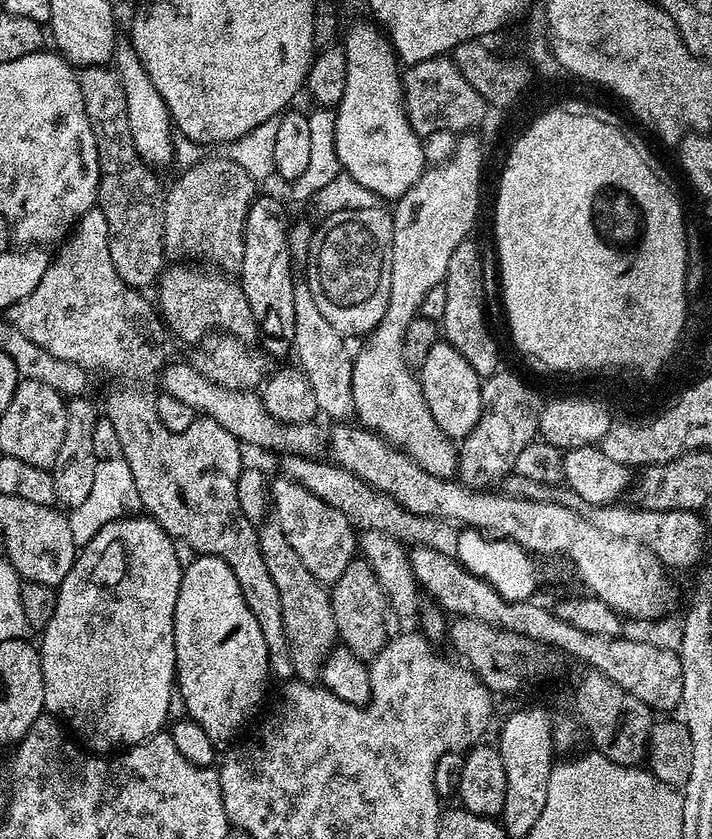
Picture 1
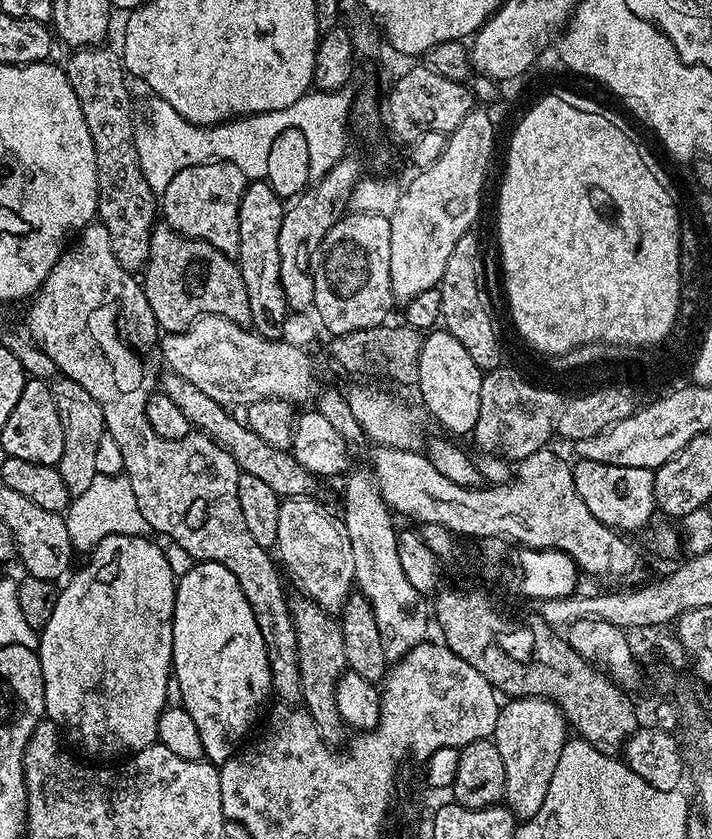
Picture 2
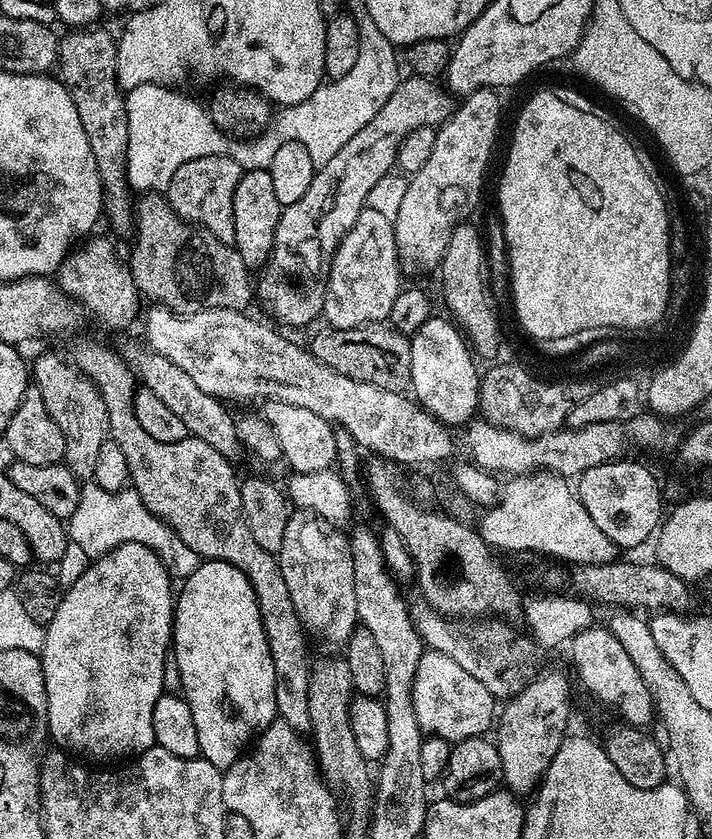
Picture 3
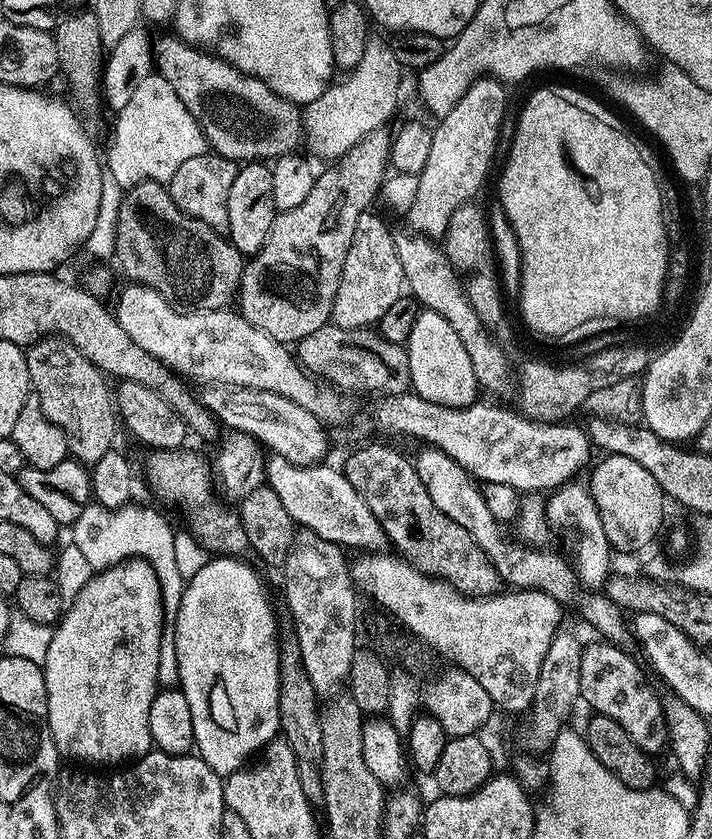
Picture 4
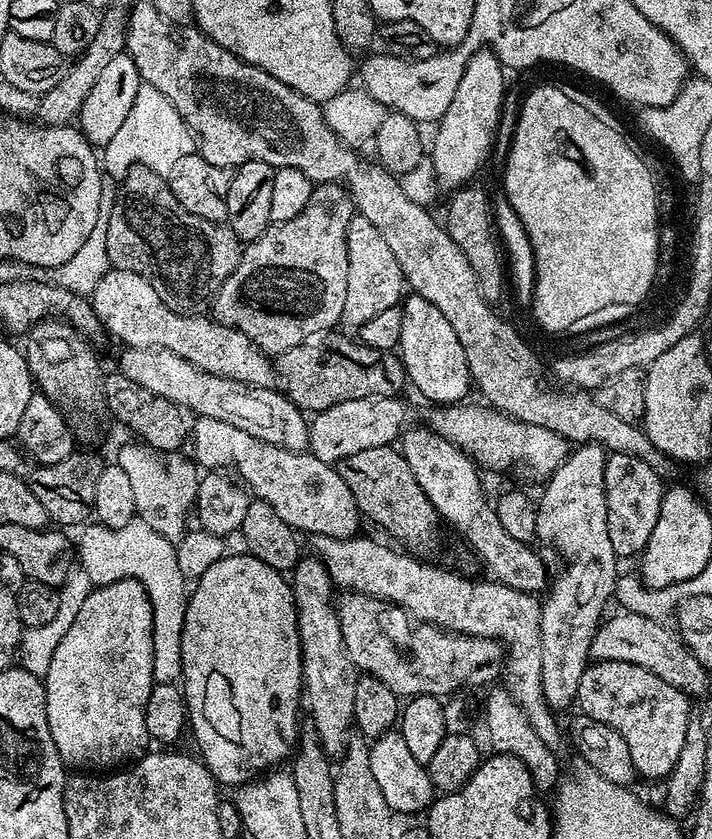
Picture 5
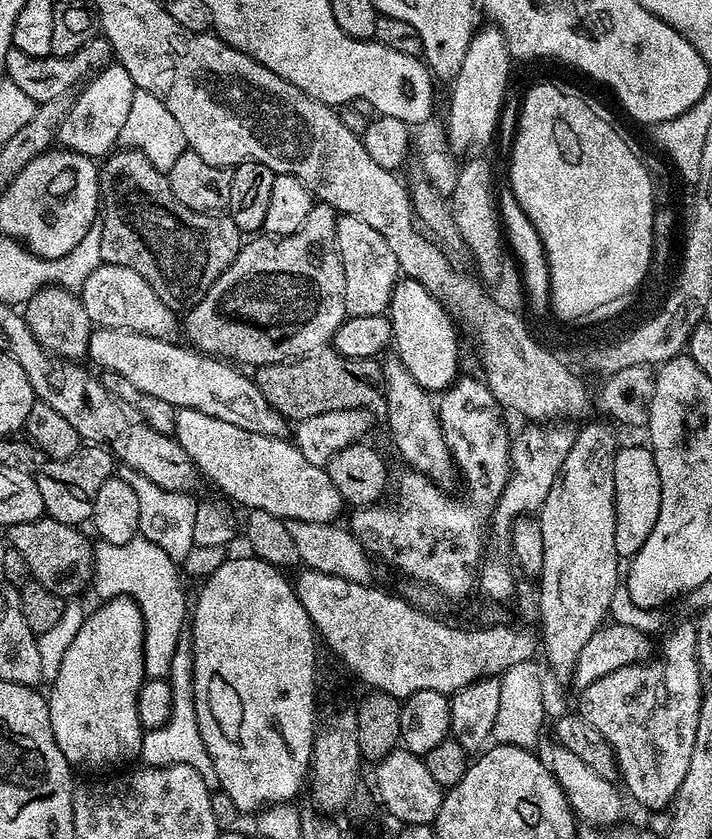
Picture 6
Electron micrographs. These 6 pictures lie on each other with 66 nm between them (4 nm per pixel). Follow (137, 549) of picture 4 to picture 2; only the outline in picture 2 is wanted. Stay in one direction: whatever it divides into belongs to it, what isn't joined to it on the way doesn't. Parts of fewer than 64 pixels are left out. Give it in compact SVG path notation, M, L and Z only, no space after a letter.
M97 476L83 494L71 497L68 510L64 516L66 530L70 530L70 542L77 553L91 553L102 538L126 534L142 536L149 531L146 518L142 518L142 510L138 510L138 498L134 498L134 490L128 477Z

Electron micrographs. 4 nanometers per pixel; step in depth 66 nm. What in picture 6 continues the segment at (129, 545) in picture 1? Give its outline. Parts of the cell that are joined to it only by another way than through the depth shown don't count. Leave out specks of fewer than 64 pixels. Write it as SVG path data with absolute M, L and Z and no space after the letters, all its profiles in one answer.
M116 594L108 599L112 600L106 601L101 608L96 608L93 612L91 609L85 615L78 634L74 634L74 642L70 642L70 647L66 649L66 654L62 654L58 674L50 682L52 693L49 691L46 696L48 709L50 710L50 726L54 730L54 742L58 742L58 750L62 750L66 762L76 770L80 770L80 768L116 767L116 769L119 769L121 766L131 765L133 763L131 760L140 756L142 742L144 741L145 729L140 727L140 719L138 718L138 690L144 685L146 679L144 674L144 619L142 618L142 610L129 596L123 594Z

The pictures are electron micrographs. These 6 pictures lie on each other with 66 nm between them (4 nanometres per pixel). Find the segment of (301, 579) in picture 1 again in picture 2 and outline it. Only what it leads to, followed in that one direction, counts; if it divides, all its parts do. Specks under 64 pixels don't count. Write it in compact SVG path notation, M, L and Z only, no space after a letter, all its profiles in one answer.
M296 594L288 601L290 618L294 624L294 634L298 638L298 670L300 671L300 695L303 707L307 708L318 734L323 740L336 742L342 730L343 721L338 714L336 683L346 671L346 646L342 646L342 630L339 619L330 618L308 596Z

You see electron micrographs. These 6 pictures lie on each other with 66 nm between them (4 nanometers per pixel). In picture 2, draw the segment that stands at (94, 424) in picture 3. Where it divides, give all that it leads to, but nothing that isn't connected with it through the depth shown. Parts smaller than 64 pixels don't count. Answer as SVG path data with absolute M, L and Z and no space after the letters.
M67 378L57 379L52 384L52 393L64 427L62 458L58 467L62 474L62 482L66 482L69 497L74 497L83 494L90 486L90 482L94 482L96 477L98 442L102 442L102 438L106 434L104 415L102 414L102 406L98 406L98 402L94 402L94 398L90 398L90 394L86 394L86 390L82 390L82 386L78 382Z

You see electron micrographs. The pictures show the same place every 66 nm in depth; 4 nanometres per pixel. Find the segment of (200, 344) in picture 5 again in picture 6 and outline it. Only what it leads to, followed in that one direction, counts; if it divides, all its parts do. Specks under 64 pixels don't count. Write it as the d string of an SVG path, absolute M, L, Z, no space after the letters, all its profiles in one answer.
M100 264L90 278L78 289L78 295L86 314L96 328L117 328L130 330L138 334L146 334L154 338L172 340L176 332L177 313L167 308L154 292L154 286L142 278L134 270L126 270L126 266Z

